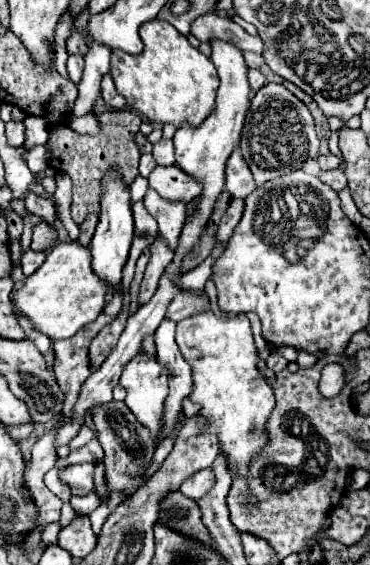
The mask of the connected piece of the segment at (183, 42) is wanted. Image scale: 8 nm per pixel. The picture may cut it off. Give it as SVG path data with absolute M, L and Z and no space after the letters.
M150 20L140 28L140 36L144 40L142 54L130 56L118 50L112 52L110 74L116 90L126 98L128 108L144 114L154 126L200 126L216 106L218 74L212 60L198 48L192 48L188 38L168 22Z

